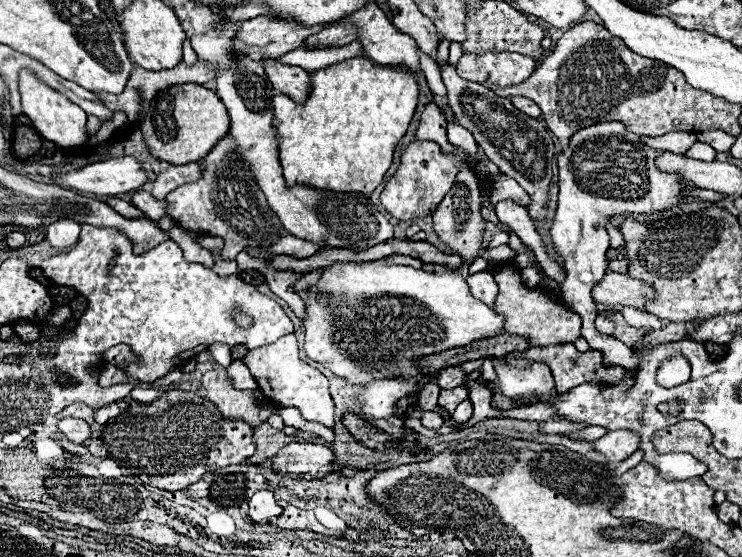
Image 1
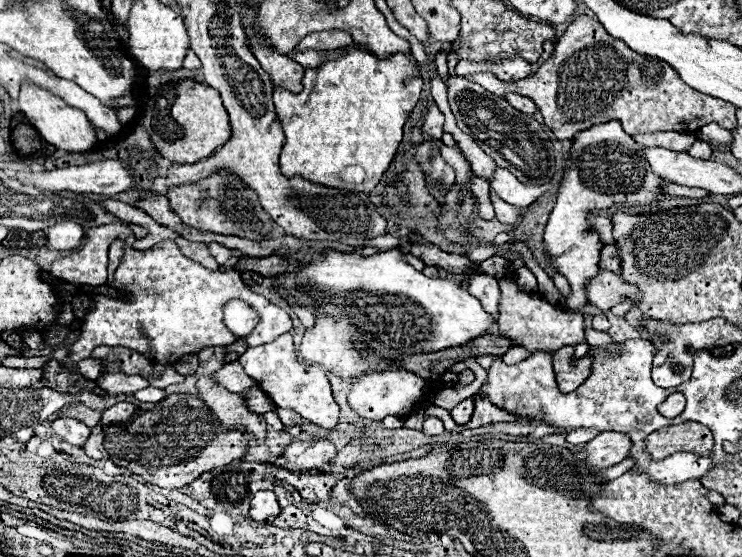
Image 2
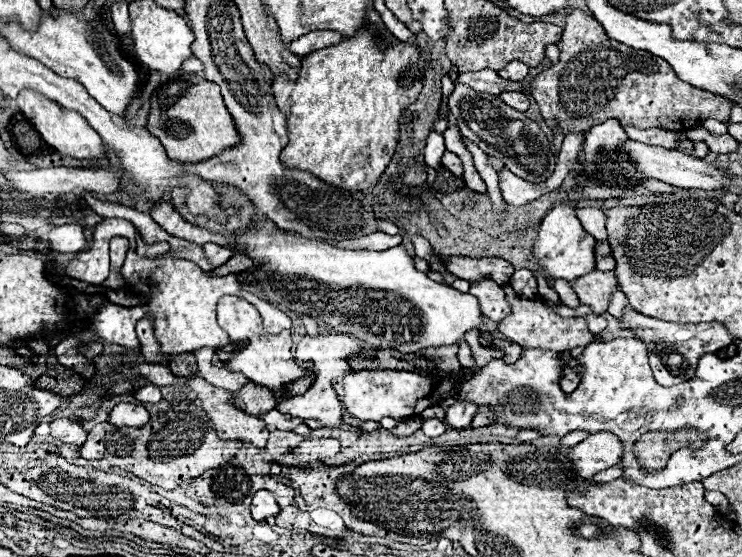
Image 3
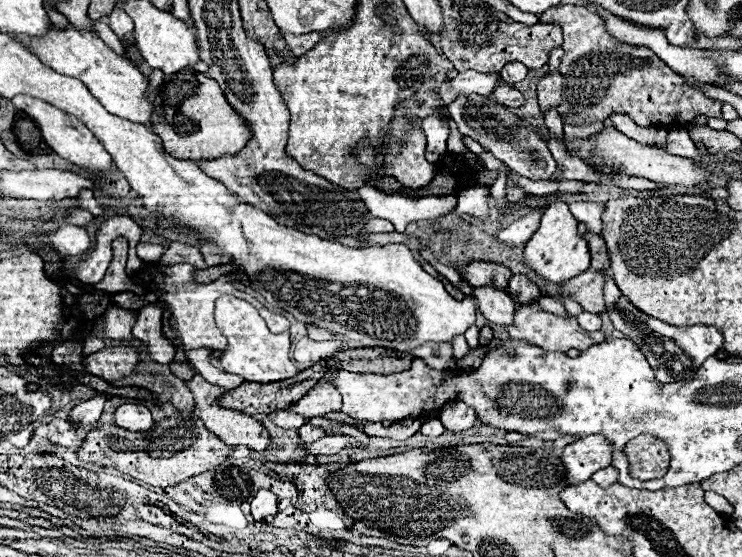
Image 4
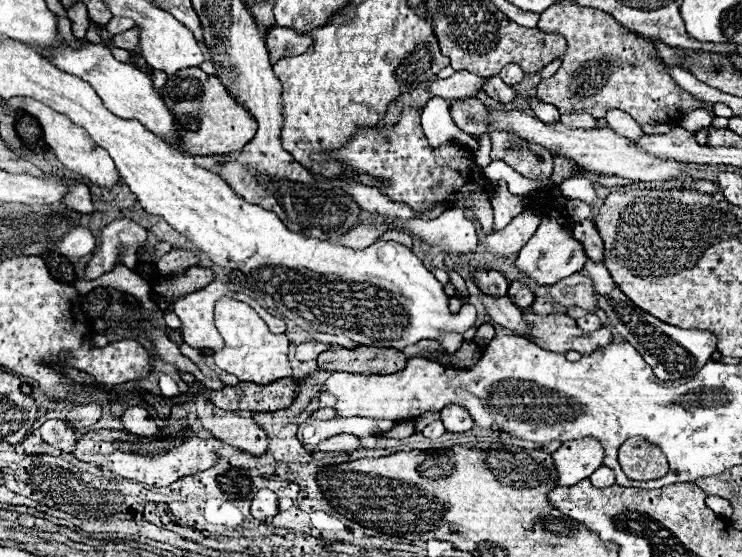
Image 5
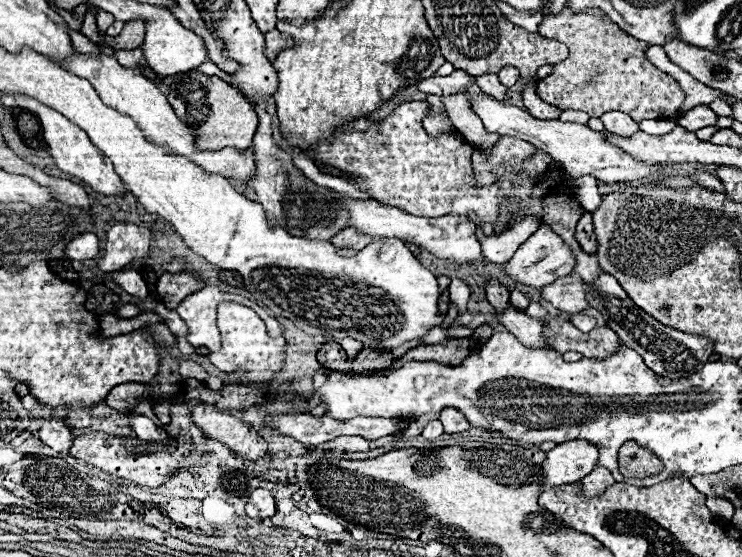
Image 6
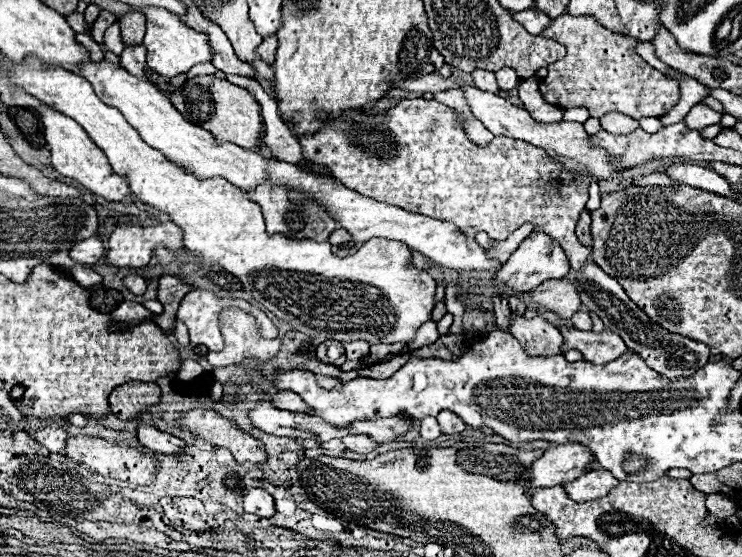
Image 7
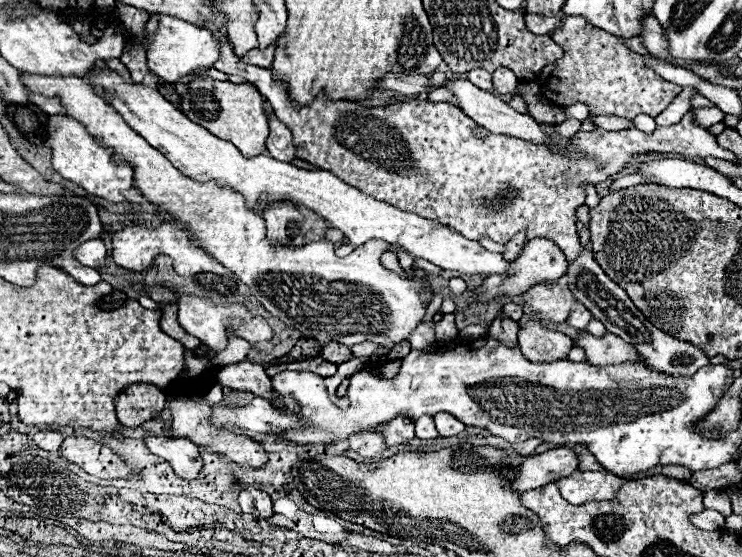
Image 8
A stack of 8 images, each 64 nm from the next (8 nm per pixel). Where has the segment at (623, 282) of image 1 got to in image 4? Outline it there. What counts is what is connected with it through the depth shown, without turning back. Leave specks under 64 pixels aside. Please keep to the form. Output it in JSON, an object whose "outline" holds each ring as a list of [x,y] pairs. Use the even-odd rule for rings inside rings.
{"outline":[[[584,272],[578,274],[558,288],[558,300],[572,298],[576,300],[586,312],[602,312],[604,310],[604,298],[602,298],[602,286],[604,278],[598,272]]]}

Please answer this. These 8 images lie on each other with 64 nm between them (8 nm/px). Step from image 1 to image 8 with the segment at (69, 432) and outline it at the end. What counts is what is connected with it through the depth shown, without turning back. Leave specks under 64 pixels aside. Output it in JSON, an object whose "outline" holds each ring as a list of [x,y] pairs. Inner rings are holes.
{"outline":[[[42,430],[42,432],[34,434],[32,440],[34,440],[34,444],[36,444],[38,448],[42,448],[42,450],[46,450],[46,452],[56,452],[56,450],[60,448],[64,436],[58,434],[58,432],[52,432],[52,430]]]}

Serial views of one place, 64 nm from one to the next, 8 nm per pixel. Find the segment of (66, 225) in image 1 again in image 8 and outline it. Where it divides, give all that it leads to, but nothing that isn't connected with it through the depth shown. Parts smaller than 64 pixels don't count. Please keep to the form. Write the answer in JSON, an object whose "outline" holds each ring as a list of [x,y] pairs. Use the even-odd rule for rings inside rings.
{"outline":[[[88,240],[76,248],[76,260],[90,268],[106,266],[106,246],[102,240]]]}

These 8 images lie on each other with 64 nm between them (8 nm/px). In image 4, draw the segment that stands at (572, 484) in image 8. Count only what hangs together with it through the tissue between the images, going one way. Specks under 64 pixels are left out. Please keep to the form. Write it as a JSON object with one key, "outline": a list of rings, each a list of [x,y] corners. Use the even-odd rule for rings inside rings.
{"outline":[[[608,466],[608,468],[598,470],[598,472],[592,476],[592,480],[594,480],[598,486],[608,486],[608,484],[614,484],[614,482],[618,480],[618,472],[616,472],[616,468]]]}

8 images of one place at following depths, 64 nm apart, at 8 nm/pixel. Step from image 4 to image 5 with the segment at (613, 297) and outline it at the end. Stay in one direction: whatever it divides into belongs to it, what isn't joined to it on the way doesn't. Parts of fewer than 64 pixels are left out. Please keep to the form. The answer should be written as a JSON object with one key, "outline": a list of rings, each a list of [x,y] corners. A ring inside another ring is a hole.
{"outline":[[[586,260],[584,262],[584,268],[580,270],[580,274],[588,276],[594,284],[594,290],[598,294],[604,294],[604,292],[610,292],[612,290],[612,276],[610,272],[606,270],[606,266],[602,262],[592,262],[592,260]]]}

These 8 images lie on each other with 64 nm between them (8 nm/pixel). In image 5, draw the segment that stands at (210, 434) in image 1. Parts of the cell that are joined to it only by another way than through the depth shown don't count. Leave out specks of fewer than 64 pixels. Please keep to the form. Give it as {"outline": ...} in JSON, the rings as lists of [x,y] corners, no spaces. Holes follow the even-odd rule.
{"outline":[[[168,422],[162,428],[160,436],[152,438],[140,438],[122,430],[90,430],[76,442],[72,454],[78,460],[94,464],[98,468],[118,470],[122,478],[148,484],[152,488],[162,488],[176,482],[182,476],[190,476],[214,466],[218,458],[216,448],[220,444],[222,442],[214,438],[200,438],[194,430],[188,430],[178,422]]]}

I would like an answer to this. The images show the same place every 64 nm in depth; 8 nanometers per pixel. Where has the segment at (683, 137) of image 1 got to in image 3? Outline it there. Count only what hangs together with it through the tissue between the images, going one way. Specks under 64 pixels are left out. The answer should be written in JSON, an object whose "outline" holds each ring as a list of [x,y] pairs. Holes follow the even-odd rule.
{"outline":[[[622,126],[630,140],[640,140],[644,144],[652,146],[664,146],[664,148],[676,148],[676,132],[672,130],[660,130],[660,128],[648,128],[640,130],[634,126]]]}

